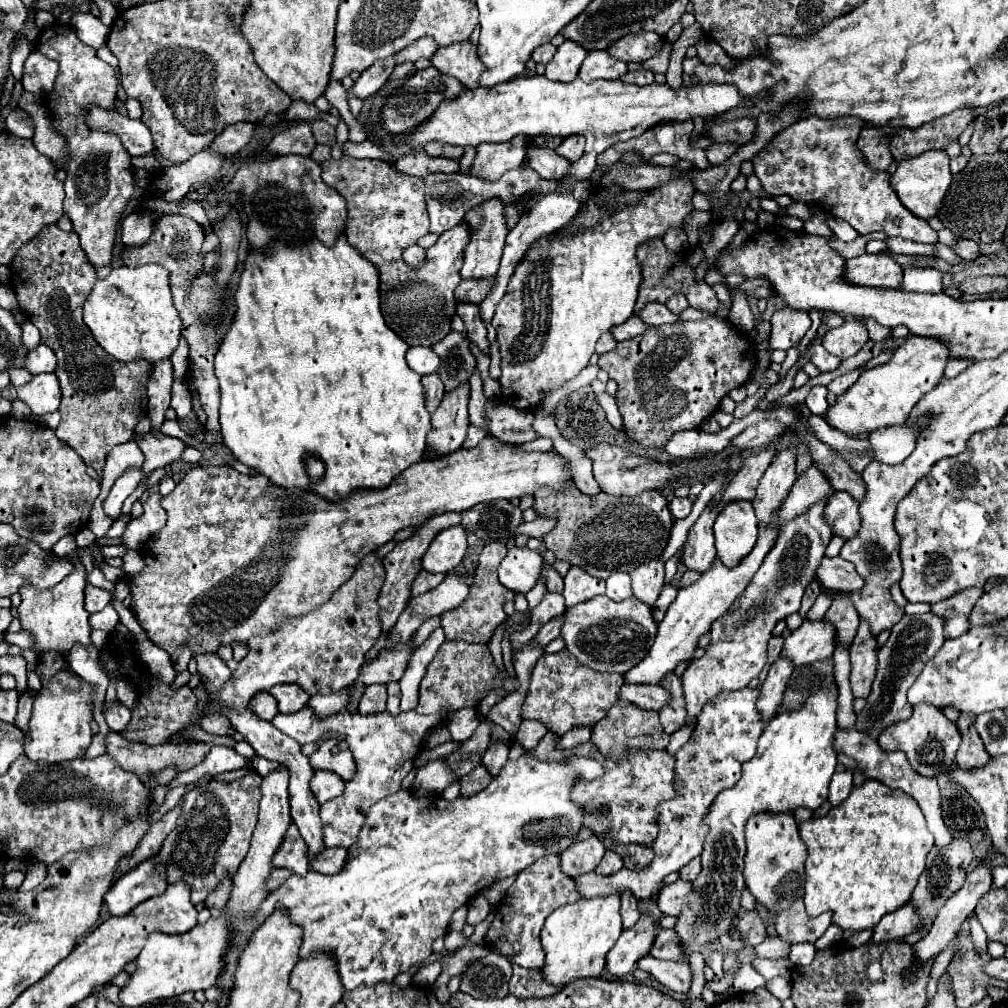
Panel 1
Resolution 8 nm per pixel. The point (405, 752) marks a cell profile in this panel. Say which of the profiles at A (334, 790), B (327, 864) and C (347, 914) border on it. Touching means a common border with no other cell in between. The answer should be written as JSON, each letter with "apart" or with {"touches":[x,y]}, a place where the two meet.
{"A":{"touches":[334,797]},"B":{"touches":[337,846]},"C":{"touches":[367,815]}}

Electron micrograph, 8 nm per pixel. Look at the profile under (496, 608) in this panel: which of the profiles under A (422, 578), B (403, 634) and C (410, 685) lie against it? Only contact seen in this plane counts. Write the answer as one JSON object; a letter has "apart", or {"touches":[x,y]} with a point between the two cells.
{"A":"apart","B":{"touches":[460,604]},"C":{"touches":[444,632]}}

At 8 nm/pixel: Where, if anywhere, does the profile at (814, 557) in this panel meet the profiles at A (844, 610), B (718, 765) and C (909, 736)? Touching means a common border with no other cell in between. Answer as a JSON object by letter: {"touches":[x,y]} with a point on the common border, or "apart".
{"A":"apart","B":{"touches":[716,695]},"C":"apart"}

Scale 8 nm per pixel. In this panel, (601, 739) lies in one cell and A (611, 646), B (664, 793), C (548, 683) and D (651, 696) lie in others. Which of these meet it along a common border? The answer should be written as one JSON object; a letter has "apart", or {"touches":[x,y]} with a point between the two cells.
{"A":"apart","B":{"touches":[626,754]},"C":{"touches":[606,713]},"D":{"touches":[637,705]}}

